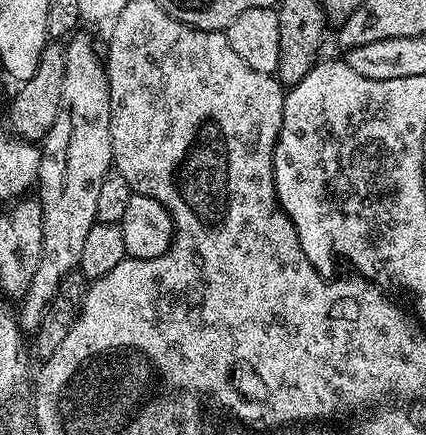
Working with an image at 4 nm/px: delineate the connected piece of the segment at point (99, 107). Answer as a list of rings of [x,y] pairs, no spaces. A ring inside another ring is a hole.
[[[75,33],[65,44],[64,89],[60,113],[52,129],[41,140],[42,156],[36,184],[36,199],[42,205],[43,251],[30,288],[20,300],[16,314],[23,332],[37,333],[40,321],[64,277],[77,268],[84,237],[96,221],[96,197],[100,184],[112,170],[110,136],[110,86],[103,56],[94,48],[89,34]]]

